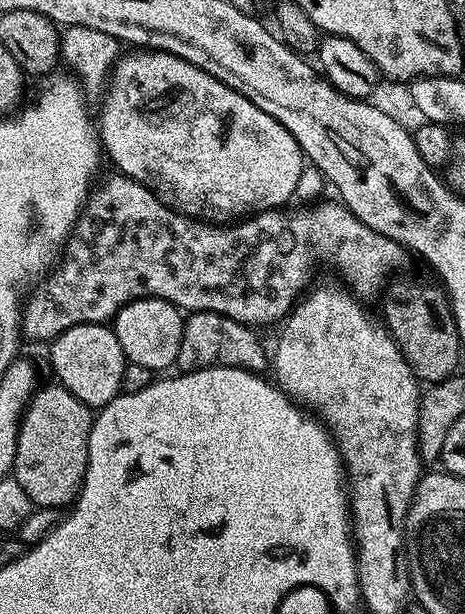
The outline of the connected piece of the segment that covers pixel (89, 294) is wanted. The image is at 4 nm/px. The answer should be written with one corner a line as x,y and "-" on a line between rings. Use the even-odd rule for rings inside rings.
121,174
113,175
91,191
78,223
70,231
60,263
29,293
20,325
25,339
27,336
30,340
49,342
72,326
105,324
113,321
124,305
144,298
167,300
187,313
220,314
241,324
277,325
285,321
299,297
311,287
310,275
318,263
335,268
342,275
340,280
345,287
355,296
367,298
377,297
394,274
390,272
404,267
408,259
402,245
364,226
352,210
334,198
302,208
291,216
285,216
282,210
259,212
229,226
219,226
182,216
140,182

